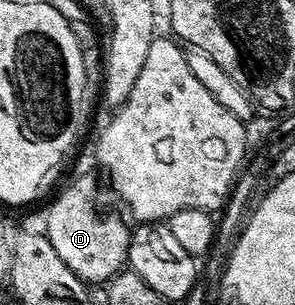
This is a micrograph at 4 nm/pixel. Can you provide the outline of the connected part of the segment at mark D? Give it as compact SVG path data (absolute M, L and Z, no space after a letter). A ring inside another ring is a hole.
M92 177L78 178L57 195L56 202L48 209L48 218L42 229L50 243L54 243L54 251L58 251L62 263L66 263L66 267L89 286L103 286L125 268L130 225L112 213L103 217L96 210L96 181Z

